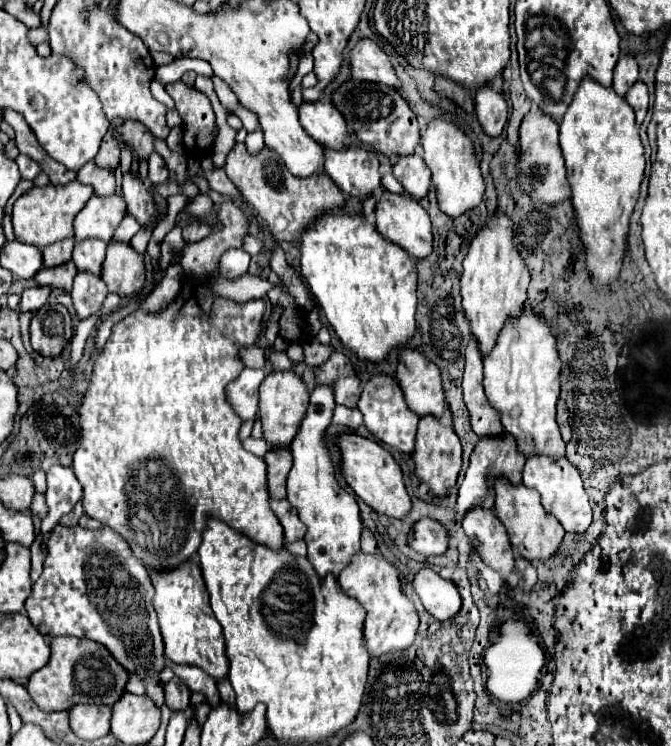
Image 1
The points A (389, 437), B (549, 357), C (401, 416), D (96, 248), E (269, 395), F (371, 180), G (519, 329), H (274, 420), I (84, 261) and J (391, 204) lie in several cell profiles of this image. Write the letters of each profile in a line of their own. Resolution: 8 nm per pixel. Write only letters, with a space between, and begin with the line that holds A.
A C
B G
D I
E H
F
J

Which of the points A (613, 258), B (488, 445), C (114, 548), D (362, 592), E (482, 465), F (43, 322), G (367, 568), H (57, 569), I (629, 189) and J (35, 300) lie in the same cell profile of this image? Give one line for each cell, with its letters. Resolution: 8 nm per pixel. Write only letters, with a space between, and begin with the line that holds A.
A I
B E
C H
D G
F
J

